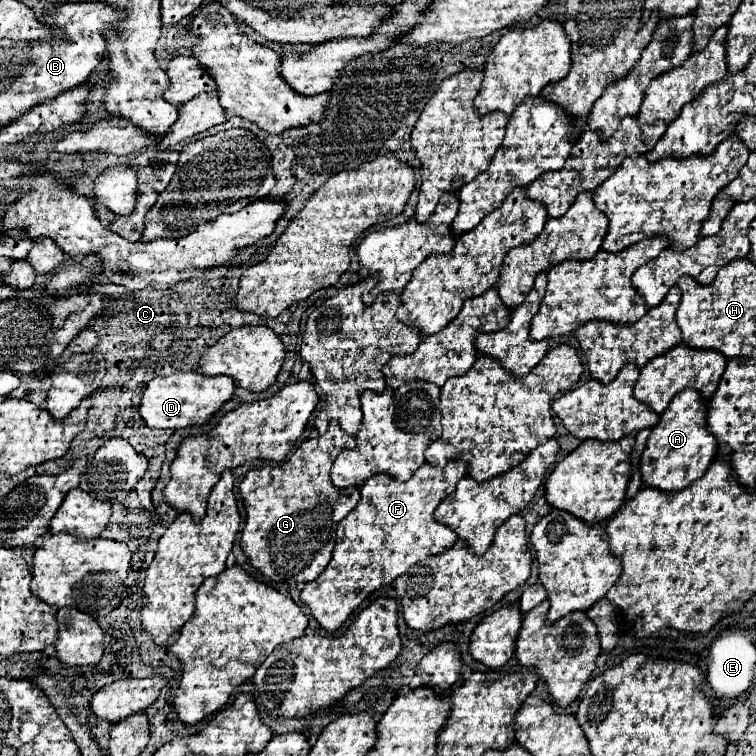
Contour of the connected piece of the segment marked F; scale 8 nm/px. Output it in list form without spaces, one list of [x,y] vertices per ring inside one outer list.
[[[451,460],[445,468],[429,466],[425,462],[407,482],[399,482],[387,474],[375,474],[361,486],[361,500],[359,504],[337,524],[337,538],[335,538],[335,550],[333,558],[327,564],[327,568],[319,574],[317,580],[307,582],[301,590],[301,600],[311,608],[311,614],[319,622],[319,626],[327,632],[335,632],[349,616],[351,612],[363,604],[365,598],[371,596],[373,590],[379,590],[385,584],[391,584],[399,574],[405,574],[413,564],[423,560],[429,554],[439,554],[445,548],[451,548],[457,540],[457,534],[445,526],[439,524],[433,518],[435,508],[439,502],[455,490],[455,484],[467,476],[467,462],[463,460]]]

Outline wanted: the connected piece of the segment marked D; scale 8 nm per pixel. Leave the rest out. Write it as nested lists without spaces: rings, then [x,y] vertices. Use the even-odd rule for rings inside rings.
[[[175,372],[171,376],[153,378],[141,398],[139,414],[149,428],[179,430],[185,426],[205,424],[233,394],[235,382],[227,376],[205,376],[199,372]]]

